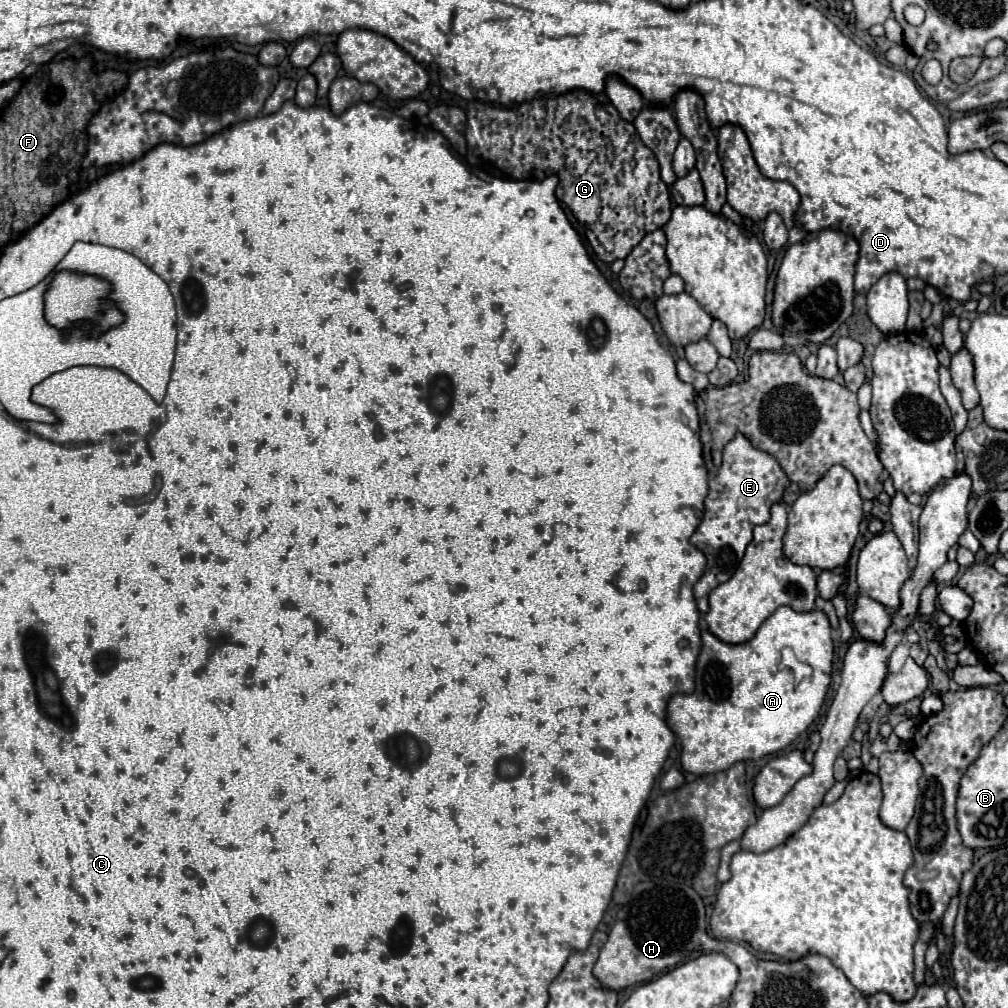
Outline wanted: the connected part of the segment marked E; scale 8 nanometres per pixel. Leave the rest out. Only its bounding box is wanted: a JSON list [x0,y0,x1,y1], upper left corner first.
[690,434,790,614]

